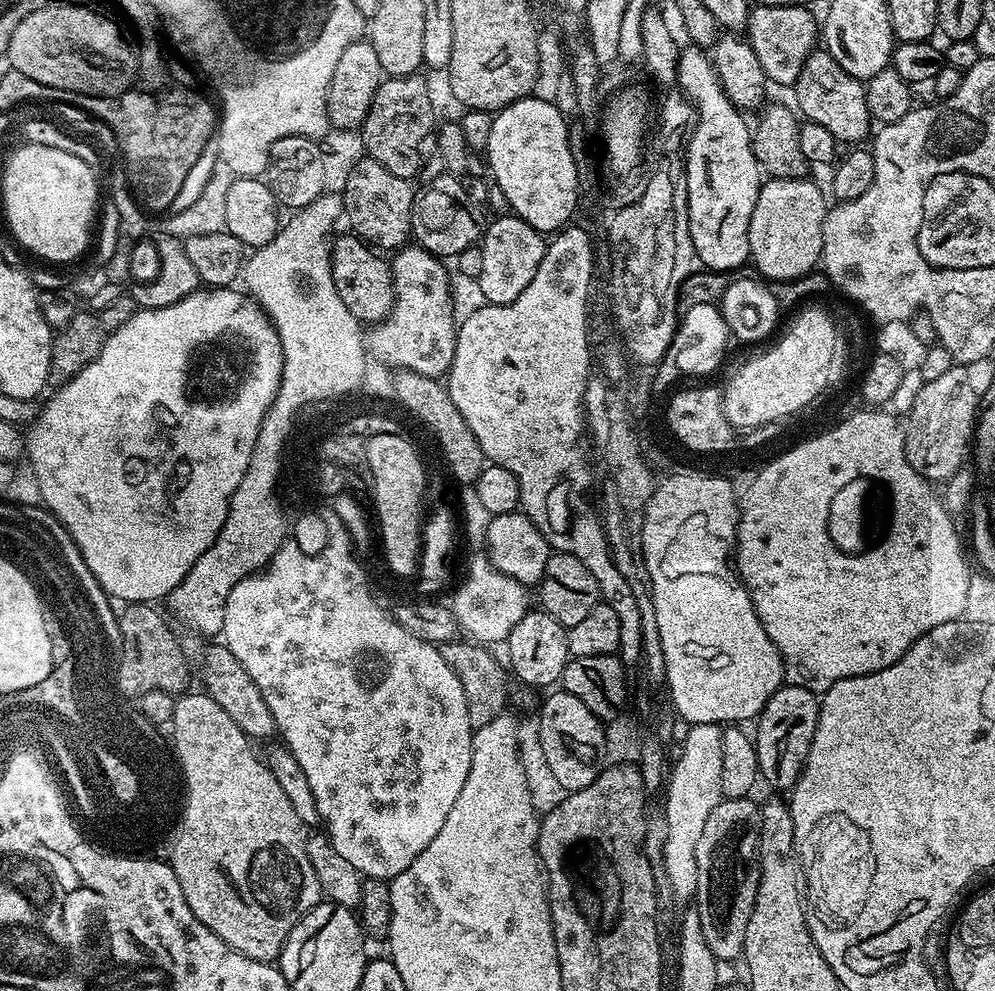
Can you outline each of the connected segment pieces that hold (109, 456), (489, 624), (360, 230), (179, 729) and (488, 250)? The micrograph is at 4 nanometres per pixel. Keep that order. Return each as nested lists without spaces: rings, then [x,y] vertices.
[[[232,286],[198,290],[174,306],[137,310],[123,327],[105,339],[100,353],[73,380],[55,389],[48,405],[45,403],[41,407],[39,416],[27,429],[26,460],[32,463],[40,496],[44,499],[43,507],[68,528],[82,558],[113,601],[143,604],[168,598],[186,578],[199,556],[215,543],[228,517],[234,490],[238,490],[238,482],[242,482],[242,474],[246,474],[250,466],[264,416],[280,388],[284,355],[276,328],[264,309],[251,295],[235,290]]]
[[[487,555],[473,556],[476,557],[468,564],[468,577],[450,599],[452,615],[456,618],[459,631],[467,634],[475,643],[485,646],[503,645],[510,630],[514,630],[514,626],[518,626],[518,622],[522,622],[524,615],[530,611],[529,589],[493,568]]]
[[[365,158],[356,165],[356,169],[349,174],[342,191],[343,211],[346,220],[352,223],[351,231],[367,242],[373,249],[399,250],[409,243],[412,230],[412,202],[414,199],[413,185],[407,180],[398,178],[398,174],[390,174],[390,170],[383,168],[380,163],[371,158]]]
[[[188,690],[176,696],[174,714],[170,721],[170,729],[172,728],[170,744],[178,757],[182,784],[186,789],[182,811],[174,825],[174,835],[170,845],[170,853],[172,852],[170,863],[178,878],[178,886],[182,886],[182,895],[186,897],[186,906],[190,906],[190,910],[194,910],[194,918],[198,918],[198,922],[202,922],[202,926],[214,930],[214,934],[218,934],[218,938],[222,938],[222,942],[226,942],[226,946],[238,950],[238,954],[246,954],[246,958],[254,958],[258,962],[271,964],[279,961],[280,952],[284,949],[284,943],[290,930],[294,930],[298,921],[322,900],[318,874],[314,874],[314,866],[310,866],[310,858],[308,857],[306,826],[302,822],[302,818],[298,818],[294,806],[290,806],[290,798],[286,798],[282,786],[278,786],[278,778],[274,778],[274,774],[268,769],[267,763],[261,757],[260,760],[256,757],[256,752],[252,749],[254,747],[253,741],[245,736],[238,726],[234,726],[234,718],[230,718],[230,714],[226,714],[226,710],[222,710],[222,706],[218,706],[218,702],[214,702],[214,698],[210,698],[207,692],[203,690],[192,691]]]
[[[515,214],[496,216],[485,227],[478,245],[480,251],[480,272],[478,281],[483,299],[489,304],[509,304],[530,286],[530,278],[538,274],[538,266],[544,257],[545,237],[534,226]]]

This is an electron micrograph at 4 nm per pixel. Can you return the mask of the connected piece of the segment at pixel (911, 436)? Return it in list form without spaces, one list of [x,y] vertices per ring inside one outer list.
[[[953,366],[938,378],[924,381],[906,414],[903,430],[906,458],[925,480],[948,481],[969,459],[978,421],[976,404],[978,397],[969,383],[967,367]]]

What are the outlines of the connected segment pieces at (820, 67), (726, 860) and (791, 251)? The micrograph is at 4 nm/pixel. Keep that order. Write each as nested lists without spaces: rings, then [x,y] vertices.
[[[814,50],[806,58],[802,74],[798,74],[794,85],[797,104],[795,107],[805,121],[826,126],[826,130],[830,130],[830,134],[834,134],[834,138],[841,145],[856,146],[859,145],[856,144],[859,140],[869,139],[868,127],[873,127],[874,124],[866,106],[864,89],[865,85],[846,74],[846,70],[842,70],[842,66],[834,62],[828,51]]]
[[[724,798],[714,807],[698,839],[698,882],[694,909],[701,918],[706,946],[717,961],[737,960],[744,954],[746,925],[754,914],[760,885],[760,810],[752,798]]]
[[[768,178],[761,183],[758,202],[750,218],[751,267],[761,272],[765,281],[791,282],[808,275],[820,264],[822,254],[822,221],[830,207],[824,201],[824,192],[812,178]]]

